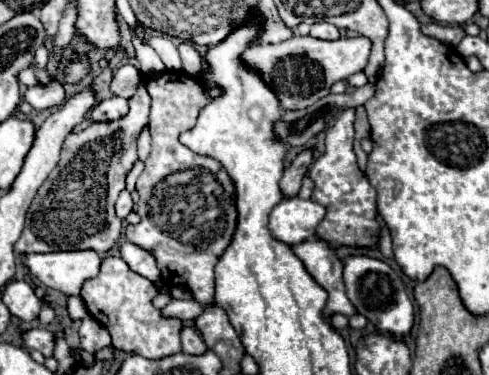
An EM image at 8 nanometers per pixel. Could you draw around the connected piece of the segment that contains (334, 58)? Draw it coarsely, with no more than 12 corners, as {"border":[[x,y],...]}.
{"border":[[292,36],[252,44],[256,70],[282,110],[304,110],[366,68],[364,36]]}

